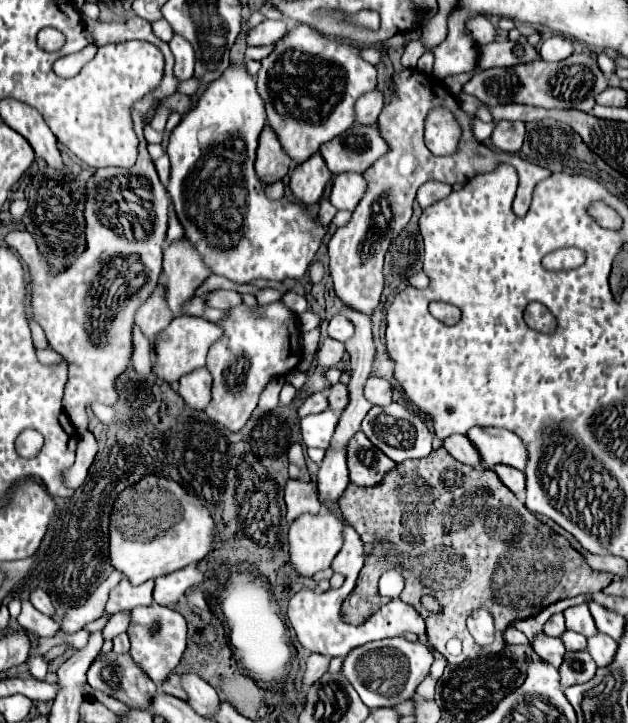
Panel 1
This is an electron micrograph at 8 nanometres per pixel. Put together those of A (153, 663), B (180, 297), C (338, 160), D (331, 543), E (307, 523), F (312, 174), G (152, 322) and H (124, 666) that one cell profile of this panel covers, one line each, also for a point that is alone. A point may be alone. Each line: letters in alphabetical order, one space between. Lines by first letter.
A
B
C
D E
F
G
H

